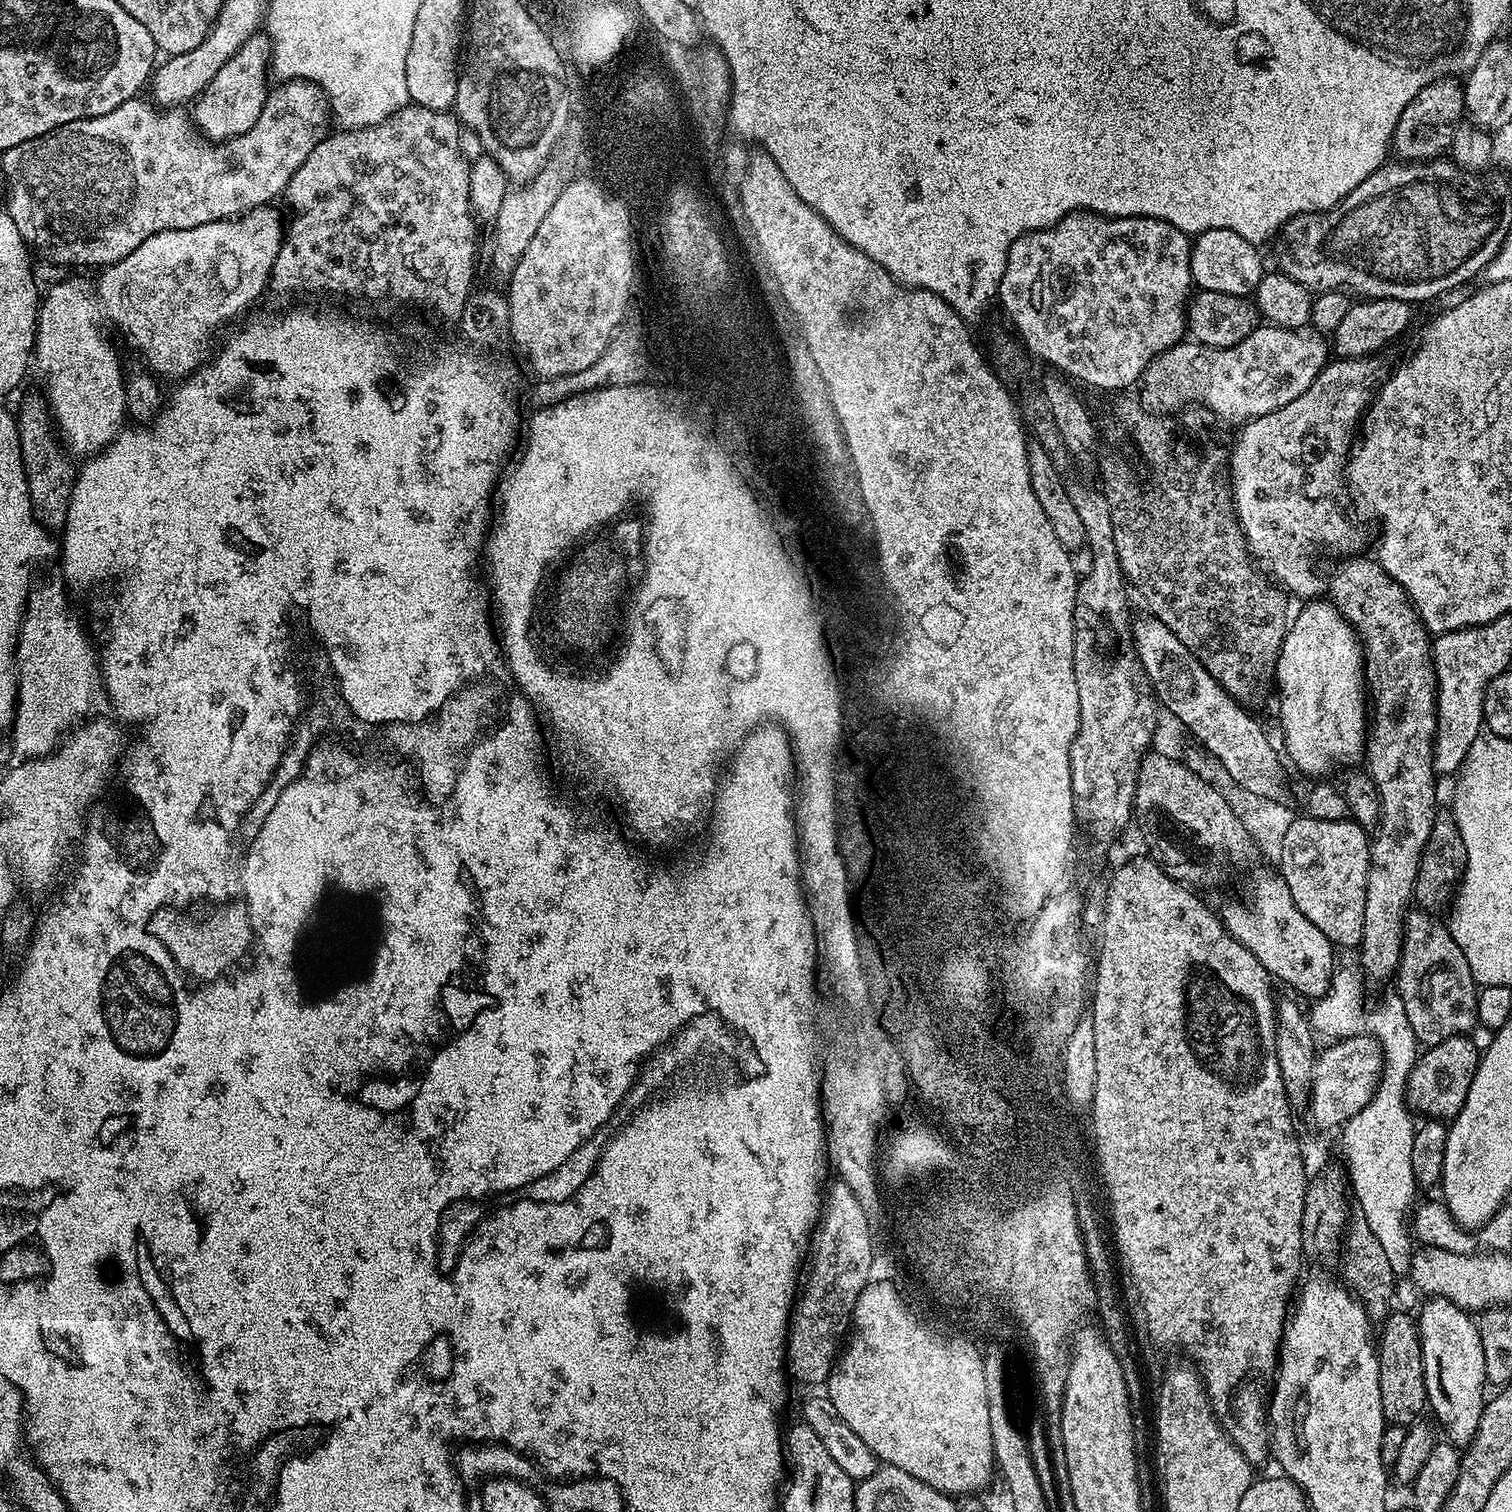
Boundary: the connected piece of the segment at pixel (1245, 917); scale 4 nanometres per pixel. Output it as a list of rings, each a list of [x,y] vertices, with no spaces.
[[[1254,869],[1240,900],[1226,901],[1218,908],[1218,915],[1224,929],[1242,942],[1258,962],[1262,962],[1269,977],[1289,984],[1300,998],[1319,998],[1327,994],[1338,968],[1336,956],[1332,953],[1334,945],[1322,930],[1318,930],[1318,926],[1314,926],[1314,922],[1310,922],[1310,918],[1306,918],[1306,914],[1302,914],[1302,910],[1298,910],[1290,894],[1290,886],[1279,871]]]

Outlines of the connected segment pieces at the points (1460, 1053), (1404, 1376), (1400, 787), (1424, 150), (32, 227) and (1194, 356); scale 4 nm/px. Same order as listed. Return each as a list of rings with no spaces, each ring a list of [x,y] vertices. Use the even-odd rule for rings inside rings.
[[[1467,1035],[1446,1038],[1446,1042],[1433,1044],[1428,1052],[1419,1057],[1408,1079],[1406,1099],[1413,1113],[1424,1118],[1435,1118],[1445,1122],[1458,1115],[1466,1102],[1470,1082],[1474,1078],[1477,1066],[1480,1065],[1481,1049]]]
[[[1397,1310],[1389,1311],[1388,1315],[1382,1321],[1382,1327],[1378,1332],[1378,1355],[1380,1358],[1380,1373],[1378,1374],[1378,1387],[1382,1390],[1382,1410],[1384,1411],[1384,1418],[1388,1424],[1403,1424],[1405,1426],[1411,1425],[1413,1422],[1421,1419],[1420,1411],[1425,1411],[1428,1395],[1426,1394],[1426,1378],[1424,1377],[1424,1363],[1422,1362],[1422,1350],[1420,1349],[1420,1332],[1416,1328],[1417,1317],[1412,1316],[1408,1312],[1396,1312]]]
[[[1361,554],[1355,558],[1349,558],[1339,565],[1331,573],[1328,581],[1327,595],[1330,597],[1336,609],[1345,616],[1345,620],[1352,616],[1349,624],[1353,620],[1356,623],[1353,628],[1360,624],[1360,629],[1356,631],[1356,635],[1364,632],[1363,636],[1359,637],[1361,644],[1368,640],[1368,643],[1362,646],[1362,655],[1364,657],[1364,674],[1366,677],[1367,687],[1370,689],[1370,700],[1376,703],[1376,717],[1371,717],[1370,731],[1366,736],[1366,771],[1372,777],[1376,784],[1376,789],[1380,795],[1380,823],[1374,829],[1374,835],[1370,840],[1370,870],[1368,871],[1368,881],[1366,882],[1366,922],[1364,923],[1364,939],[1360,941],[1358,948],[1360,952],[1360,960],[1364,963],[1363,971],[1373,976],[1376,980],[1384,980],[1393,975],[1396,969],[1400,967],[1400,951],[1402,950],[1402,942],[1404,941],[1404,917],[1409,911],[1410,905],[1413,903],[1413,892],[1415,890],[1416,875],[1419,870],[1420,855],[1423,853],[1423,848],[1427,844],[1427,839],[1430,838],[1431,827],[1434,826],[1435,814],[1438,809],[1438,802],[1436,802],[1436,779],[1438,773],[1434,767],[1434,741],[1436,738],[1436,670],[1432,667],[1432,640],[1430,633],[1425,628],[1423,620],[1420,619],[1419,614],[1416,612],[1415,606],[1412,604],[1411,598],[1408,597],[1406,590],[1402,585],[1394,580],[1384,569],[1379,560],[1371,558],[1367,560],[1367,555]]]
[[[1446,76],[1420,88],[1418,94],[1402,110],[1391,143],[1399,159],[1406,162],[1426,162],[1451,149],[1454,131],[1465,113],[1465,89],[1460,82],[1454,80],[1456,79]]]
[[[290,80],[279,86],[281,88],[273,87],[268,92],[261,117],[258,118],[258,122],[255,122],[253,128],[227,142],[216,143],[209,140],[207,136],[201,134],[187,136],[184,132],[176,132],[173,136],[160,136],[164,132],[164,124],[160,121],[159,114],[146,101],[140,100],[141,98],[133,98],[122,106],[110,110],[110,114],[91,116],[88,120],[75,120],[60,128],[55,128],[52,132],[42,134],[30,142],[22,142],[22,146],[10,146],[3,149],[3,153],[8,156],[8,172],[12,172],[12,182],[8,185],[10,189],[8,193],[10,194],[8,201],[6,201],[6,207],[10,215],[16,212],[14,226],[20,224],[18,230],[22,234],[25,244],[28,245],[32,240],[40,240],[40,246],[35,251],[48,248],[48,252],[52,252],[52,257],[56,256],[55,260],[52,261],[53,265],[98,264],[97,266],[105,266],[126,258],[131,251],[138,249],[138,246],[141,246],[146,238],[159,232],[186,230],[194,226],[202,226],[206,222],[231,220],[249,208],[262,208],[271,205],[272,199],[279,192],[281,195],[287,189],[290,178],[294,178],[294,174],[302,166],[302,162],[306,162],[306,158],[310,158],[310,150],[314,150],[314,146],[318,146],[318,142],[324,140],[329,131],[328,122],[330,123],[328,99],[318,85],[308,80]]]
[[[1257,326],[1246,337],[1242,338],[1242,342],[1238,342],[1229,348],[1205,348],[1195,342],[1181,342],[1175,344],[1170,350],[1166,350],[1162,354],[1158,354],[1146,366],[1142,377],[1142,385],[1152,396],[1161,396],[1164,399],[1164,404],[1168,408],[1179,409],[1186,404],[1199,404],[1211,410],[1217,417],[1221,416],[1221,421],[1224,422],[1247,422],[1254,420],[1258,416],[1265,416],[1274,410],[1282,410],[1282,406],[1286,406],[1286,402],[1294,402],[1294,398],[1298,398],[1298,394],[1302,394],[1314,382],[1314,378],[1324,368],[1324,365],[1330,360],[1330,344],[1327,339],[1319,331],[1316,330],[1301,330],[1299,328],[1280,328],[1275,326]]]

